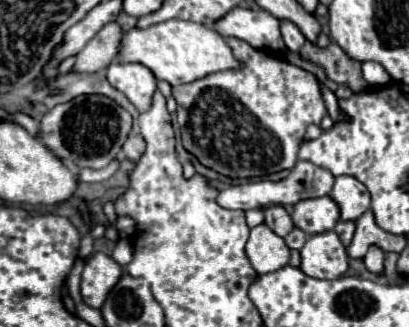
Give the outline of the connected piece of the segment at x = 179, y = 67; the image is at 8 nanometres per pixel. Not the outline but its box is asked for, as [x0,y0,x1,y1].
[118,20,240,86]

